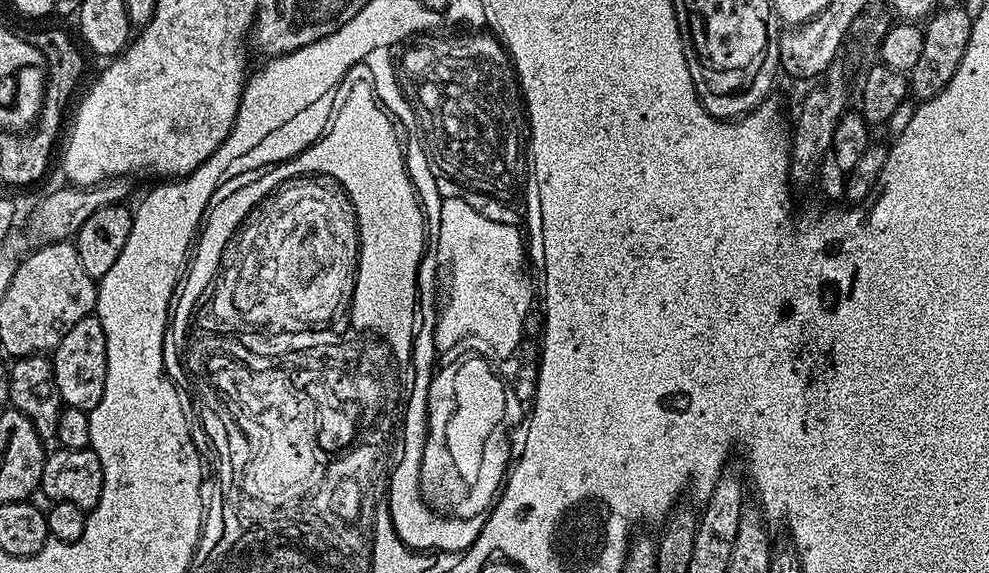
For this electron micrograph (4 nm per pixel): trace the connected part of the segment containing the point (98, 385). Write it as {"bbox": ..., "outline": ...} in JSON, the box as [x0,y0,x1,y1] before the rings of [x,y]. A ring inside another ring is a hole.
{"bbox":[51,316,106,413],"outline":[[[95,316],[82,318],[82,322],[74,322],[70,330],[58,342],[51,353],[54,366],[54,382],[58,386],[61,401],[69,408],[77,408],[90,413],[98,402],[102,402],[102,390],[106,390],[106,330],[102,330],[102,322]]]}

